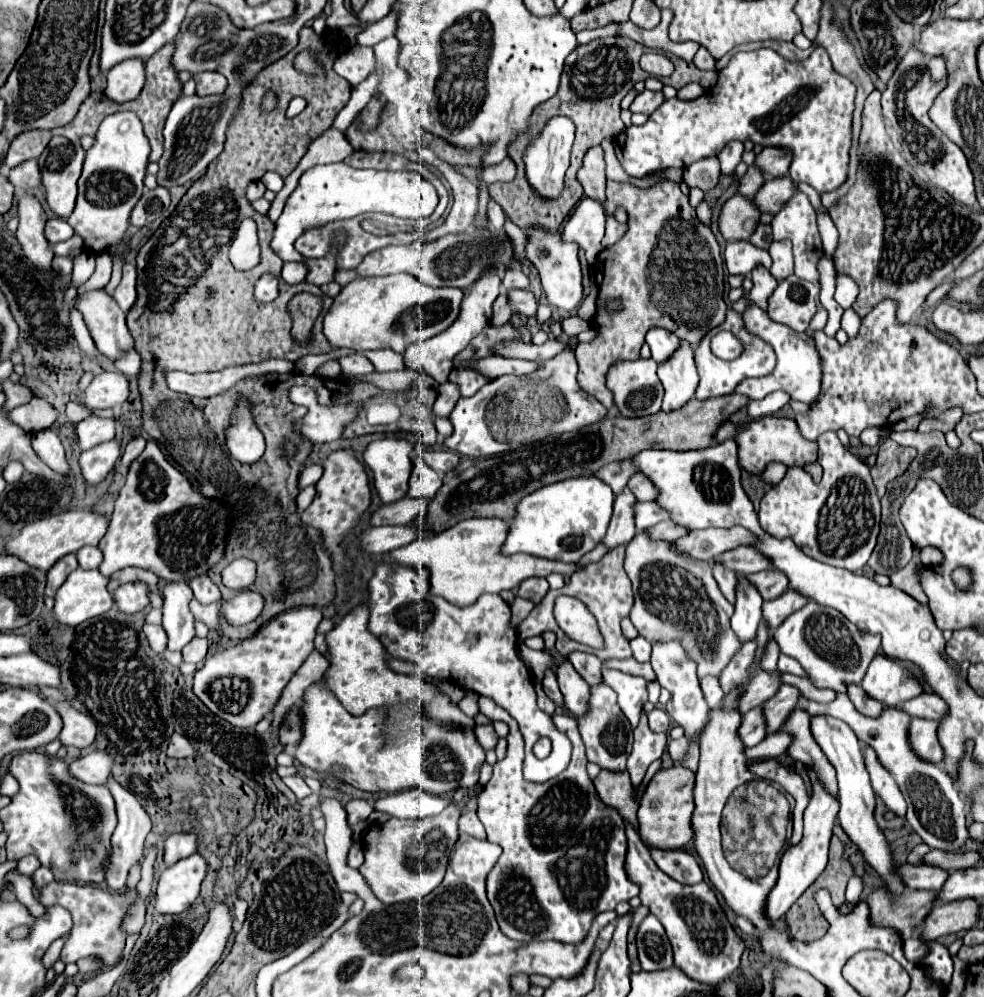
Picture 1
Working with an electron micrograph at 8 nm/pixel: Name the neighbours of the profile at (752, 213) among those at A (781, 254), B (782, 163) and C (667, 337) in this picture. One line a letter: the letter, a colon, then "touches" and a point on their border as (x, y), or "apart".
A: apart
B: apart
C: apart

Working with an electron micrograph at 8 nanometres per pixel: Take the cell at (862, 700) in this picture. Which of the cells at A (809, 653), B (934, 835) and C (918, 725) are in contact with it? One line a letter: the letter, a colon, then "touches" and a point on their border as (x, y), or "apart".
A: touches (851, 683)
B: touches (859, 710)
C: apart

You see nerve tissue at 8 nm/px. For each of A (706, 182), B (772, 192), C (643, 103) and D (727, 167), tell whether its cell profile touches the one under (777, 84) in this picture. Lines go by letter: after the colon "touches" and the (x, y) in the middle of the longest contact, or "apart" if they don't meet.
A: touches (701, 159)
B: touches (792, 178)
C: touches (659, 108)
D: touches (728, 143)

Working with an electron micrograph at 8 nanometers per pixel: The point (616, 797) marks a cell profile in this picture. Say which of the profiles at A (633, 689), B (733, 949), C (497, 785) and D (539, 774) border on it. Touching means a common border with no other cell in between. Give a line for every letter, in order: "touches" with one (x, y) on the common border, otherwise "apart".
A: apart
B: touches (632, 826)
C: touches (606, 803)
D: apart

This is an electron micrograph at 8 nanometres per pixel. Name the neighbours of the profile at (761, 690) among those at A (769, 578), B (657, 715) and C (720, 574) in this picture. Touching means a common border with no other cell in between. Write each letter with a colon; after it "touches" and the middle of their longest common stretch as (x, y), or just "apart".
A: apart
B: apart
C: apart

